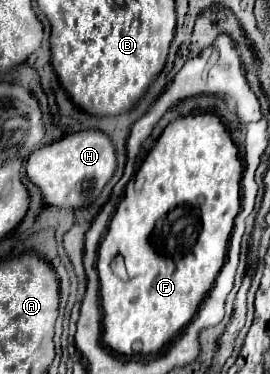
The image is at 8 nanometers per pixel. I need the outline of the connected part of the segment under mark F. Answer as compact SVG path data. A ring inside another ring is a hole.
M215 113L185 115L171 121L147 159L127 183L125 195L109 223L99 245L99 283L103 307L103 341L121 355L157 353L171 337L175 337L195 315L199 303L211 289L217 273L225 263L227 239L233 219L241 207L241 173L243 163L237 147ZM113 253L123 253L131 281L123 283L109 271Z

